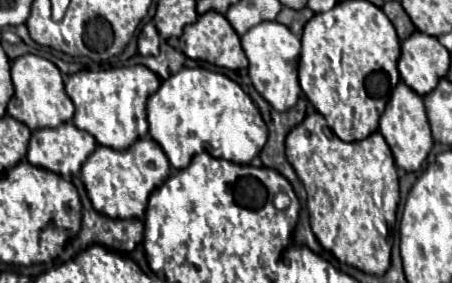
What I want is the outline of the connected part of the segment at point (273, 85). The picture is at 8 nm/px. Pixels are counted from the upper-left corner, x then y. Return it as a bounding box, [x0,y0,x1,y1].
[243,21,301,111]

